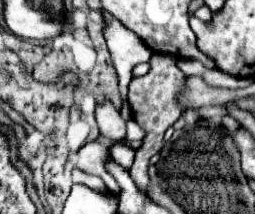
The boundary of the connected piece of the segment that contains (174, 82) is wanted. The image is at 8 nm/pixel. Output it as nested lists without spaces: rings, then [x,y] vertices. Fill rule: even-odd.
[[[153,53],[151,59],[149,59],[149,73],[141,79],[133,79],[131,85],[129,85],[129,103],[131,103],[131,111],[133,111],[133,119],[137,121],[137,125],[145,131],[145,139],[143,143],[137,147],[135,151],[135,161],[131,165],[131,177],[133,181],[137,183],[137,187],[141,191],[147,191],[147,187],[151,185],[151,179],[147,175],[147,165],[149,165],[149,159],[161,151],[163,147],[163,135],[167,131],[167,127],[171,127],[183,107],[175,103],[175,97],[177,93],[183,89],[185,85],[185,75],[177,69],[177,59],[175,57],[169,57],[169,55],[161,55],[161,53]]]

